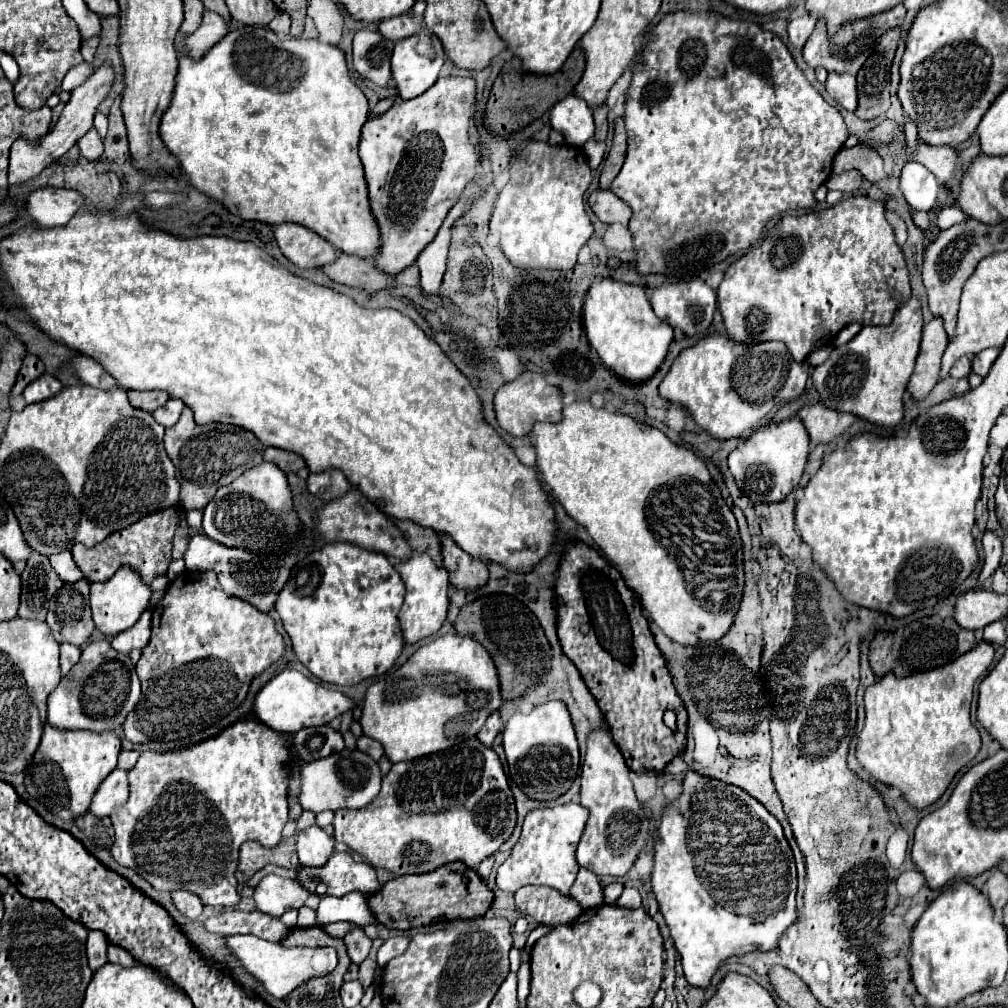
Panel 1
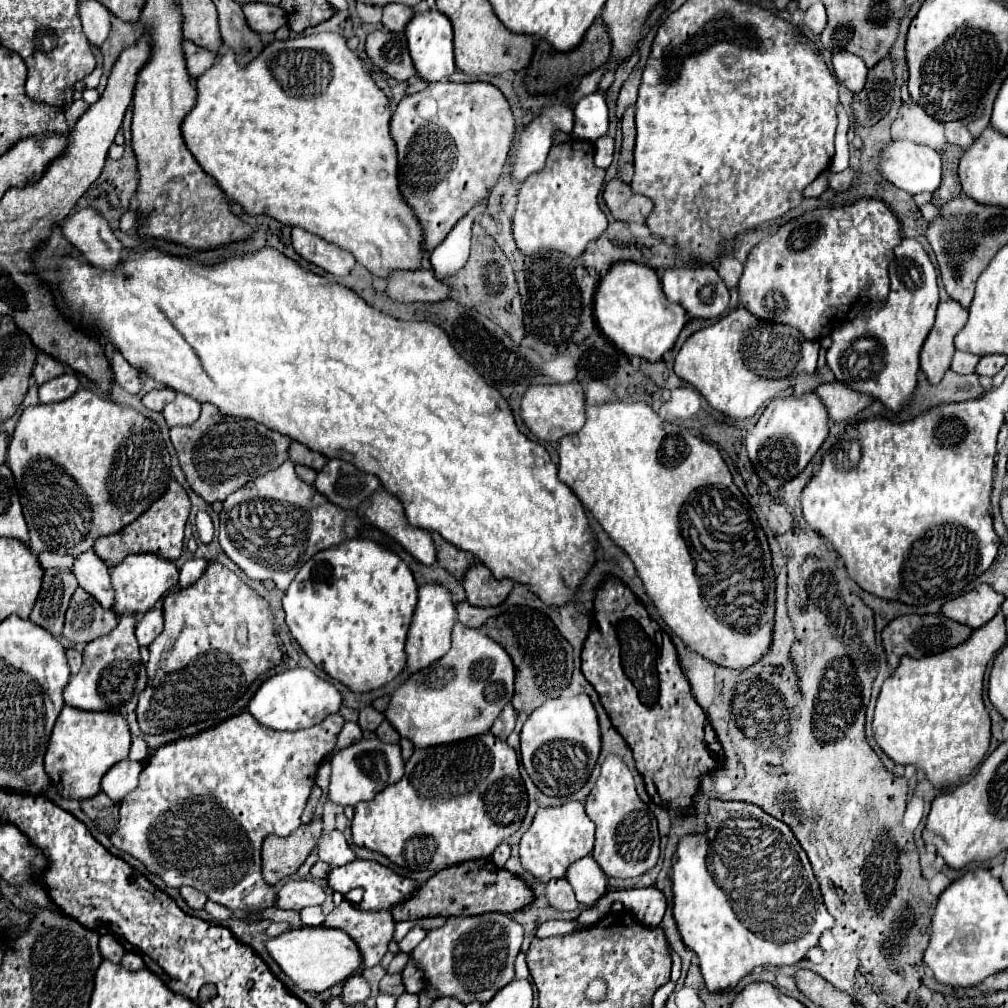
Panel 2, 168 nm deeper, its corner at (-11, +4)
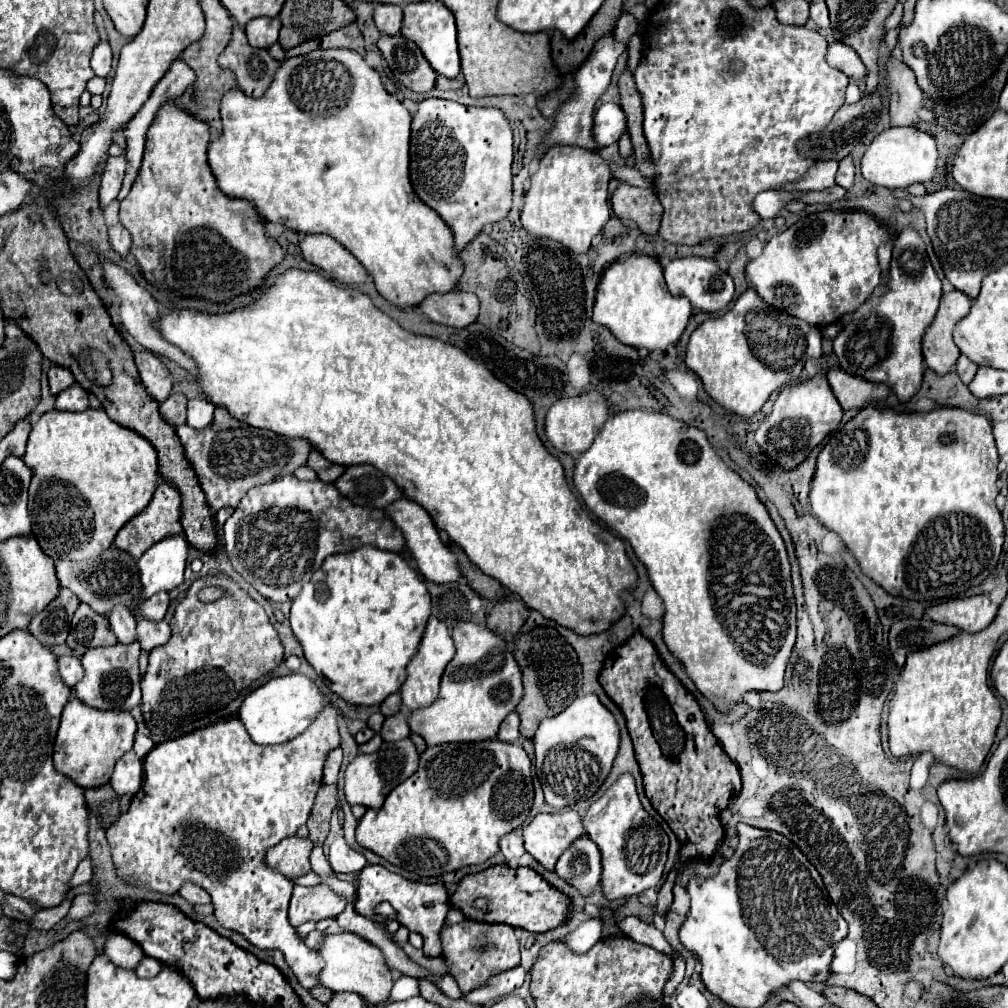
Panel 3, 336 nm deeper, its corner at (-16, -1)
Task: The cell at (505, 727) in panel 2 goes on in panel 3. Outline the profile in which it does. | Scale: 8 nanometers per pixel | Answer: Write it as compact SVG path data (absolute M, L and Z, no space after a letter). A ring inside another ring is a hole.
M516 712L508 714L504 718L504 722L500 724L500 732L498 732L498 738L504 740L504 742L516 742L520 738L520 732L518 732L518 726L520 726L520 718Z

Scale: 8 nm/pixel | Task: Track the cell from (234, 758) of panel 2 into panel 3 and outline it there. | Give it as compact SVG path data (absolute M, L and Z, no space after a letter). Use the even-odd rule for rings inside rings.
M324 706L300 736L284 744L254 744L238 718L216 722L158 744L144 758L146 780L134 794L128 812L106 830L118 878L162 894L176 894L184 882L202 886L212 898L214 916L218 916L220 926L242 934L260 950L282 950L298 982L306 990L318 986L318 972L324 968L324 960L296 936L288 922L288 902L294 884L266 864L266 852L306 824L316 790L322 786L324 760L338 746L340 734L334 706Z

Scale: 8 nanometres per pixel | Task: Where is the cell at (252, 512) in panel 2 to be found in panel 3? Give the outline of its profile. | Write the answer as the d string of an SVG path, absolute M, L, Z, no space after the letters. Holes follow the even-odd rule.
M284 476L280 480L256 486L248 490L248 494L244 494L230 520L226 520L224 524L224 550L234 570L272 602L294 600L304 582L312 578L312 574L328 556L350 552L360 546L376 546L390 552L400 552L404 546L404 536L384 510L356 506L344 494L340 494L336 486L322 480L302 482L294 476Z

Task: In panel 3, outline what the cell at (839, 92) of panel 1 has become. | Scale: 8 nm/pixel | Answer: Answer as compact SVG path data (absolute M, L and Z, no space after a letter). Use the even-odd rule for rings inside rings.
M832 42L828 46L828 52L826 52L826 62L832 68L842 70L852 80L860 80L860 78L866 76L866 66L862 64L860 56L850 46L846 46L846 44Z

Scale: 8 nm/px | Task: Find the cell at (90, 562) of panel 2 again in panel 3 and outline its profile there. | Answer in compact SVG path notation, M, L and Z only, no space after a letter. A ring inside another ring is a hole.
M116 606L110 614L110 624L112 624L112 630L114 634L118 636L120 644L132 644L138 640L138 634L136 634L136 620L134 616L130 614L128 608L124 606Z

